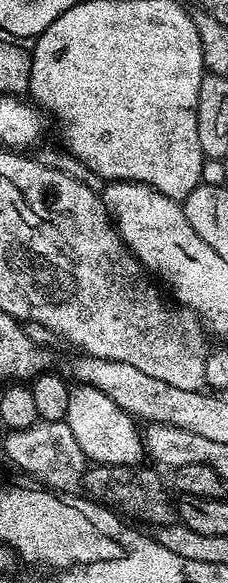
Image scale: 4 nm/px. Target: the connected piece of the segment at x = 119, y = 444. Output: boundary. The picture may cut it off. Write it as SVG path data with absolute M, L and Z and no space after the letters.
M74 386L69 393L64 422L68 423L75 441L79 441L79 449L83 449L90 464L133 469L141 458L146 458L145 445L133 416L119 409L119 405L115 405L115 401L111 401L111 397L107 397L99 389Z

